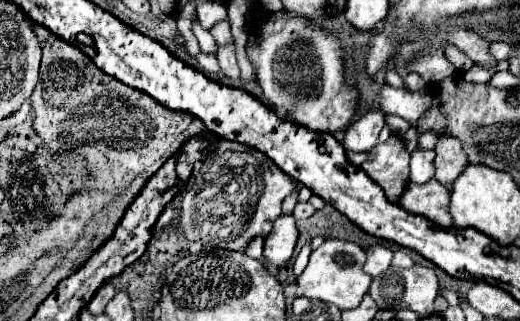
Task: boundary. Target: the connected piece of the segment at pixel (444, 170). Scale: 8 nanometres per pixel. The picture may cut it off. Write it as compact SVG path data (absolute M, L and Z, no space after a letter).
M440 137L436 143L436 179L450 189L450 183L458 179L458 175L468 165L462 145L454 137Z

